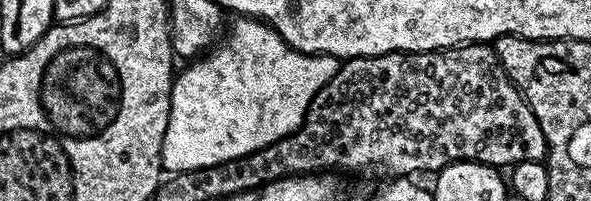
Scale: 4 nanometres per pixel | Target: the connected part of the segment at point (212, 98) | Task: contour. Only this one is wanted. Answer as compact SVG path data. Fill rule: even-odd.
M237 18L234 21L233 25L228 25L220 43L209 48L200 58L186 63L186 68L176 73L171 90L167 134L161 151L161 166L166 173L215 166L290 136L303 122L311 106L311 98L315 98L329 77L337 73L338 57L301 52L286 44L285 39L263 20Z

